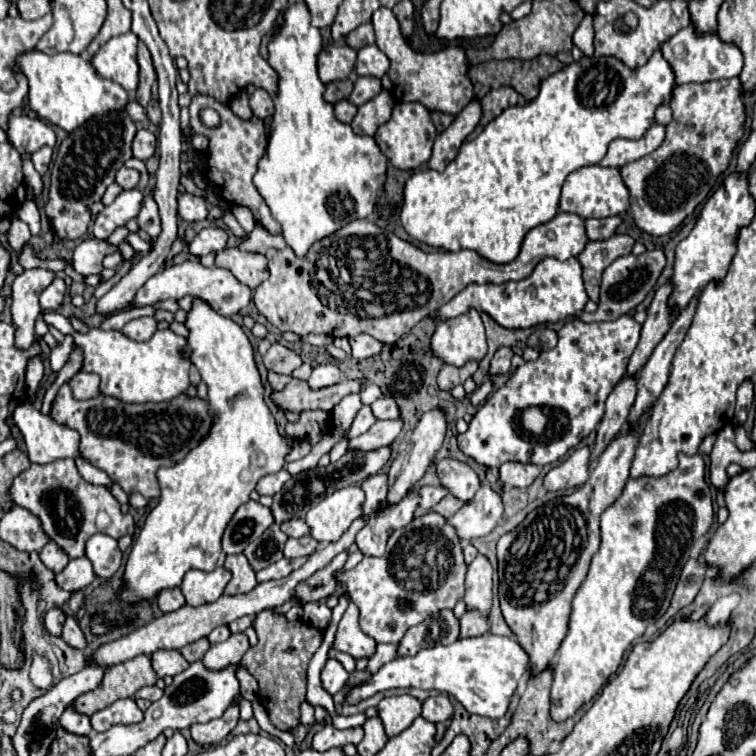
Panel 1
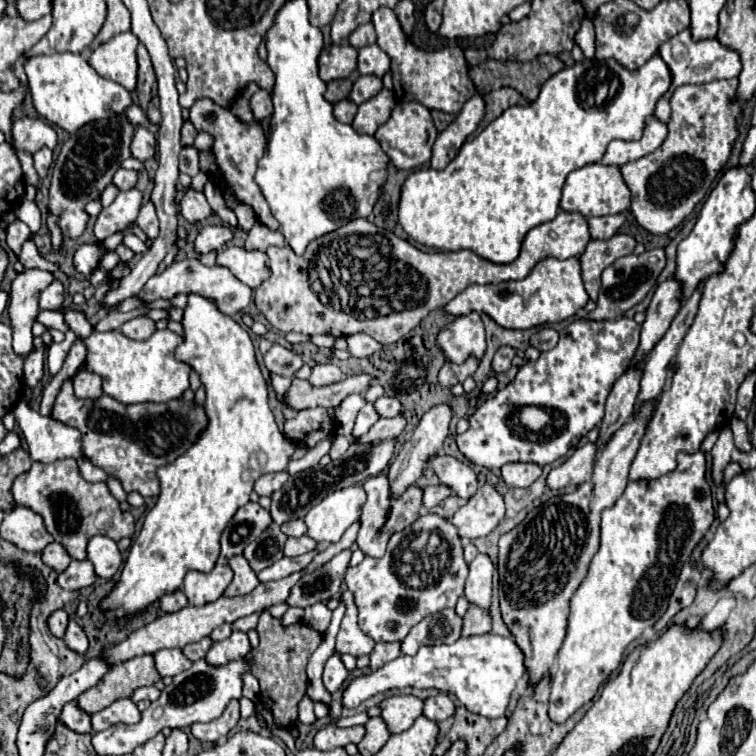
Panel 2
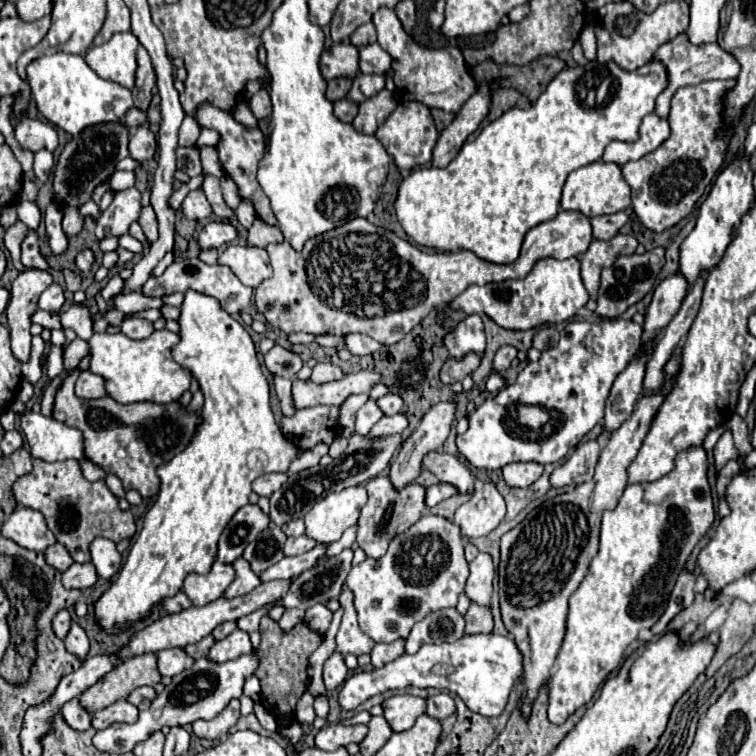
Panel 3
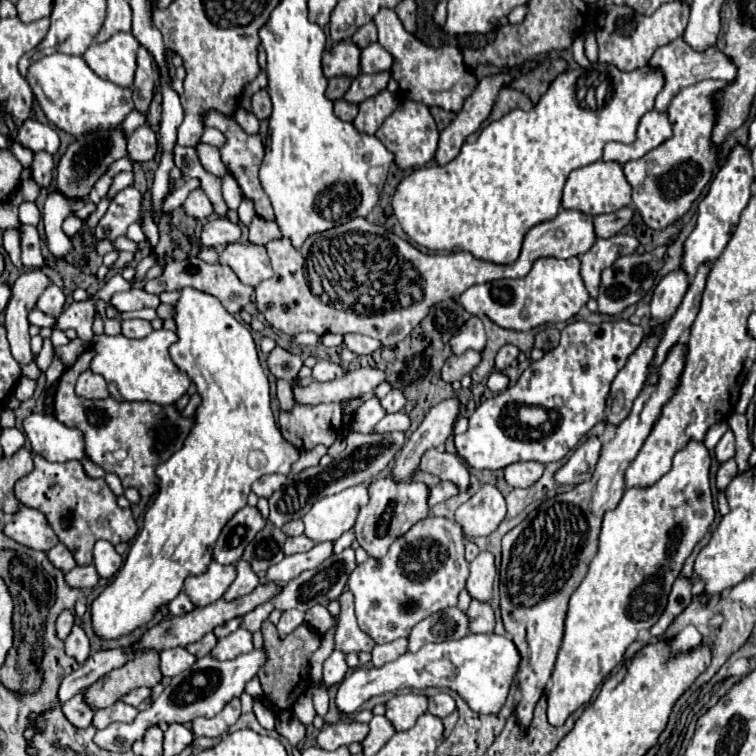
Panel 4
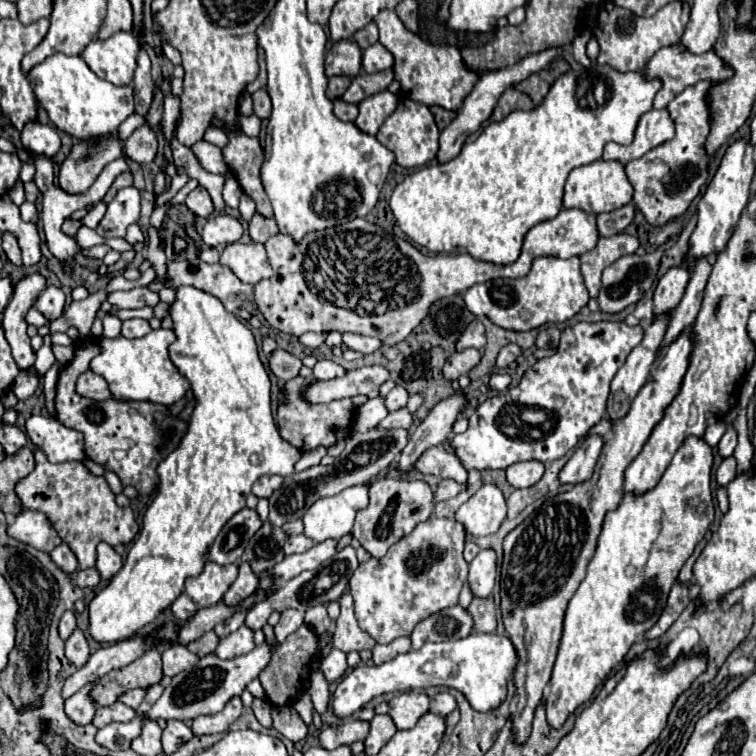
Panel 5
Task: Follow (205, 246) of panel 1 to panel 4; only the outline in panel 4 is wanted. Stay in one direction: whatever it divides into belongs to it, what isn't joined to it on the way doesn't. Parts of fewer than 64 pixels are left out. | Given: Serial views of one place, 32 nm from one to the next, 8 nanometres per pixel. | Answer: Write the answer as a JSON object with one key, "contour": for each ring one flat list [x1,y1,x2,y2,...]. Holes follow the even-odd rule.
{"contour":[[214,216,208,224,204,224,200,242,210,248,224,248,226,244,238,242,242,228,238,222,232,222,226,216]]}

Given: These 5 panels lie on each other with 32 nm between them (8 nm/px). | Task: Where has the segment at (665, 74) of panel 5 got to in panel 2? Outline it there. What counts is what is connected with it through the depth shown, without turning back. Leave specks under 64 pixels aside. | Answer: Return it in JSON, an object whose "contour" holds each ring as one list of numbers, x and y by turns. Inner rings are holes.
{"contour":[[682,30,680,34,676,34,674,38,670,38,668,42,664,42,658,50,658,54,662,56,662,60,668,64,670,74,672,74,672,84,668,88,668,92,658,100,656,104,656,118,662,122,668,122,670,118,670,94,684,84,704,84,708,80,722,80,722,78,736,78,740,74,740,58,734,50,724,48,718,40,700,40,694,42,690,36,690,30]]}

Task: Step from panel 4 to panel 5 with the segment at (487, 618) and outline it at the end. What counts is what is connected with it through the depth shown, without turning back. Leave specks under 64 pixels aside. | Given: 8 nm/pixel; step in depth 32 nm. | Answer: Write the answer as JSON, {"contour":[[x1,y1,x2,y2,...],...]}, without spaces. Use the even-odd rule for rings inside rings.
{"contour":[[490,596,488,600,480,600,480,598,472,598,468,612,474,618,474,630,476,632,494,632,496,630,496,606,494,606,494,598]]}

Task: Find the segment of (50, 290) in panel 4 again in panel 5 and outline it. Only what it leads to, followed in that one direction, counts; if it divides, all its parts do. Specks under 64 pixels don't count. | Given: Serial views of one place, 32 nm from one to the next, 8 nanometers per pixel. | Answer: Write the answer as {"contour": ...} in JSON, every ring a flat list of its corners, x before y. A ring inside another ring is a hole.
{"contour":[[48,286,36,300,34,308,42,312,48,320,56,320,64,312,64,292,58,286]]}

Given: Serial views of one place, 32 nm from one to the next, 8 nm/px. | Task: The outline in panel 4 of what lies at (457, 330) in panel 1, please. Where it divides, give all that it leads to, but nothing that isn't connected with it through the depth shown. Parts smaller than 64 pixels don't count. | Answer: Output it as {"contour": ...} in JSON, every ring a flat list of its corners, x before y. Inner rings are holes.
{"contour":[[470,318,460,330,458,330,458,334,450,340,450,344,452,344,452,350,454,350,454,354,462,354,462,352,466,352,466,350,478,350,478,352,482,352,484,350,484,346,486,346,486,336,484,336,484,326,482,326,482,322,480,322,480,318]]}

